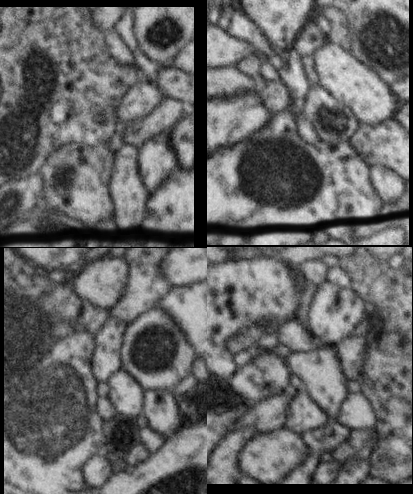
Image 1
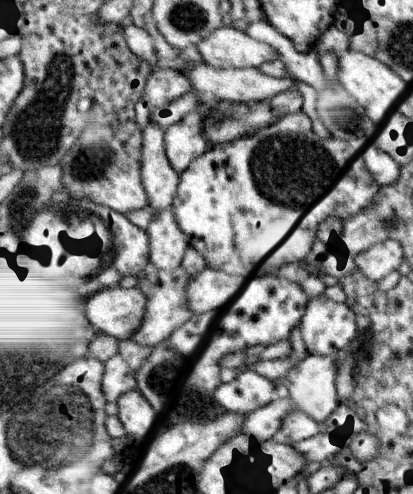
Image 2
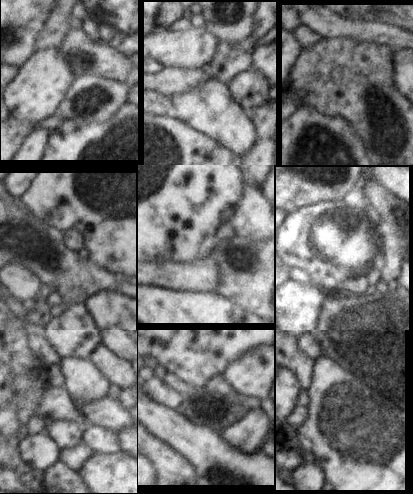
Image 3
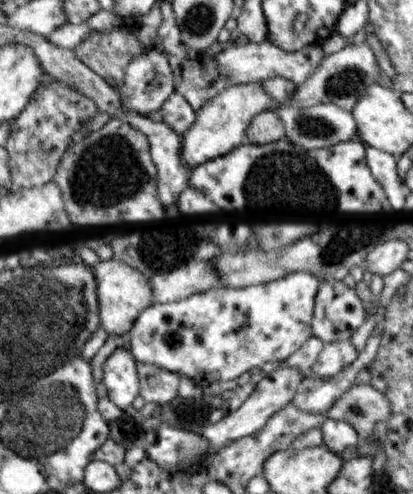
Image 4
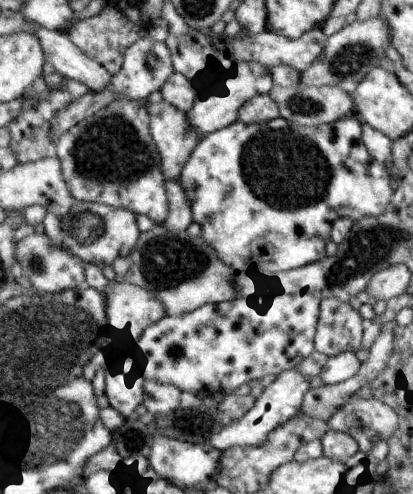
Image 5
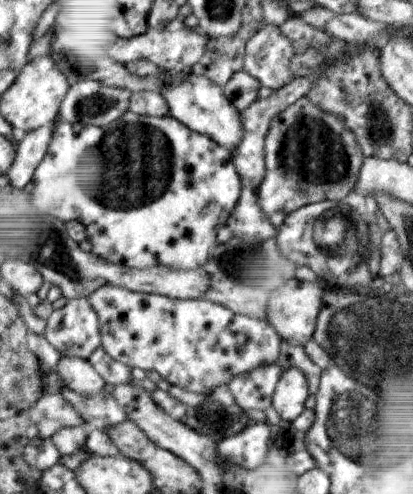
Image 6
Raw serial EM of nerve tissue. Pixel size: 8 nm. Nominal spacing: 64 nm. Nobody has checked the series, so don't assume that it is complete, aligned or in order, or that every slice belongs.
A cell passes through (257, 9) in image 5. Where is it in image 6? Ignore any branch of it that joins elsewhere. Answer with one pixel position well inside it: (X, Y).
(164, 10)

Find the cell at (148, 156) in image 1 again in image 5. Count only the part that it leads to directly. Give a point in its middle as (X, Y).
(218, 108)

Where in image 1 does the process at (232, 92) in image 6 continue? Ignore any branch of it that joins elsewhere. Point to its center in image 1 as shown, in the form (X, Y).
(139, 102)

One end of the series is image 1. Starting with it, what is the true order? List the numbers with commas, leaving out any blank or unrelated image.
1, 2, 3, 6, 4, 5

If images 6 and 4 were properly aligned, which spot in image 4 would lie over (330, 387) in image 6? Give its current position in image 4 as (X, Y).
(80, 374)

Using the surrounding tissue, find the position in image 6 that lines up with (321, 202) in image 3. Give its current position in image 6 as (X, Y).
(325, 200)

